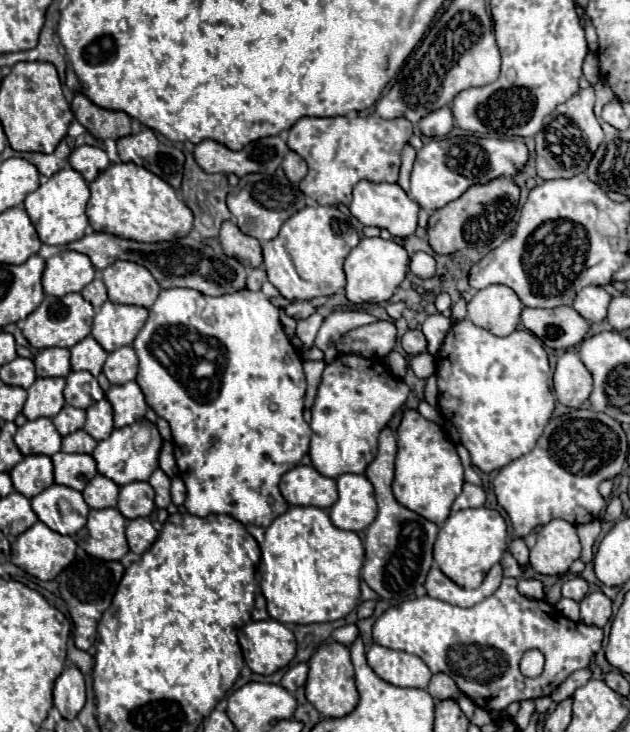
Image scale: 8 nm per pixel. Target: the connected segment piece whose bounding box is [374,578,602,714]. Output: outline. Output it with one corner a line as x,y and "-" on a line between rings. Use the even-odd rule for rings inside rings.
504,578
500,588
488,596
486,600
470,606
460,608
452,606
448,602
422,596
414,600
406,600
400,606
388,608
376,622
376,644
382,644
386,648
394,650
406,650
414,656
422,656
422,660
428,664
432,674
448,674
456,682
456,686
480,708
488,712
504,714
506,706
516,700
530,700
538,696
550,696
556,686
560,686
572,672
586,668
590,660
596,656
596,652
602,648
602,628
588,626
582,622
574,622
560,614
552,604
528,600
516,590
514,578
-
530,648
536,648
544,654
546,664
544,672
538,678
526,678
522,676
518,662
522,654

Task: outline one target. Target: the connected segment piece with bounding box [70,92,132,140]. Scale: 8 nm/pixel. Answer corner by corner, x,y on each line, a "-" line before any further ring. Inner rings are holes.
76,92
72,102
72,112
76,120
86,126
86,130
96,136
98,140
112,138
118,140
122,136
132,134
130,128
130,116
126,112
116,112
116,110
106,110
90,102
82,92

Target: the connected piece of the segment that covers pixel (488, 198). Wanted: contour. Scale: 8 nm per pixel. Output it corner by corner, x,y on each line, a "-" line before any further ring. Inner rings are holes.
498,176
486,184
470,186
458,200
436,210
428,222
428,240
434,252
452,254
468,246
492,244
510,226
520,200
518,184
508,176

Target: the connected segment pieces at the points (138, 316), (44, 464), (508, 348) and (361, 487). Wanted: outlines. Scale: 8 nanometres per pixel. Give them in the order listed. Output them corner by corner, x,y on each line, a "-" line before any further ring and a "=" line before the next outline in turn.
108,300
94,316
92,336
106,352
112,352
114,348
130,346
140,328
146,324
146,318
148,310
142,306
114,304
=
44,454
24,456
24,460
18,462
10,472
10,478
18,492
22,492
26,498
34,498
50,484
54,484
52,460
=
464,318
452,324
436,360
438,408
456,426
478,470
490,474
534,448
556,400
550,392
546,350
532,332
514,330
498,338
=
342,474
338,480
338,500
330,508
334,526
360,532
376,516
374,486
366,474

